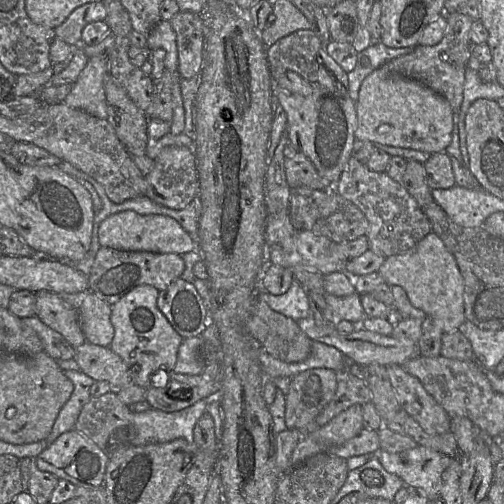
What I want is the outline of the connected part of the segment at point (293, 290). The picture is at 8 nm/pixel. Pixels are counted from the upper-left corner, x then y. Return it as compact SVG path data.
M295 279L286 293L282 295L272 295L265 292L264 299L271 309L296 322L310 316L307 292Z

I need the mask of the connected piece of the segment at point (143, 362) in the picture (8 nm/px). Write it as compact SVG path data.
M151 285L138 286L115 303L111 312L111 323L115 329L115 335L109 347L128 365L133 375L133 383L146 390L164 380L165 376L158 374L155 376L153 385L152 377L156 372L174 370L178 351L184 340L158 308L158 295L159 290Z

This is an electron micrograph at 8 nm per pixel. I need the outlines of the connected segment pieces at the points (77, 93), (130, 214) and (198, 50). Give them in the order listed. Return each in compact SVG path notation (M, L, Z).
M93 56L88 58L86 67L72 84L72 89L63 103L98 119L106 119L107 102L104 81L107 74L107 57Z
M123 211L105 218L98 228L98 239L101 247L123 251L147 251L157 253L176 253L179 255L198 248L197 239L168 216L141 215L134 211Z
M179 11L169 20L176 34L178 73L183 79L199 75L204 48L204 23L201 14Z

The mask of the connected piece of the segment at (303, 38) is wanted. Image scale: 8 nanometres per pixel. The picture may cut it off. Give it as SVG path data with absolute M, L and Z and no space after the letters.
M312 30L293 32L266 49L272 80L278 80L286 71L299 74L310 84L317 82L316 54L322 42Z

